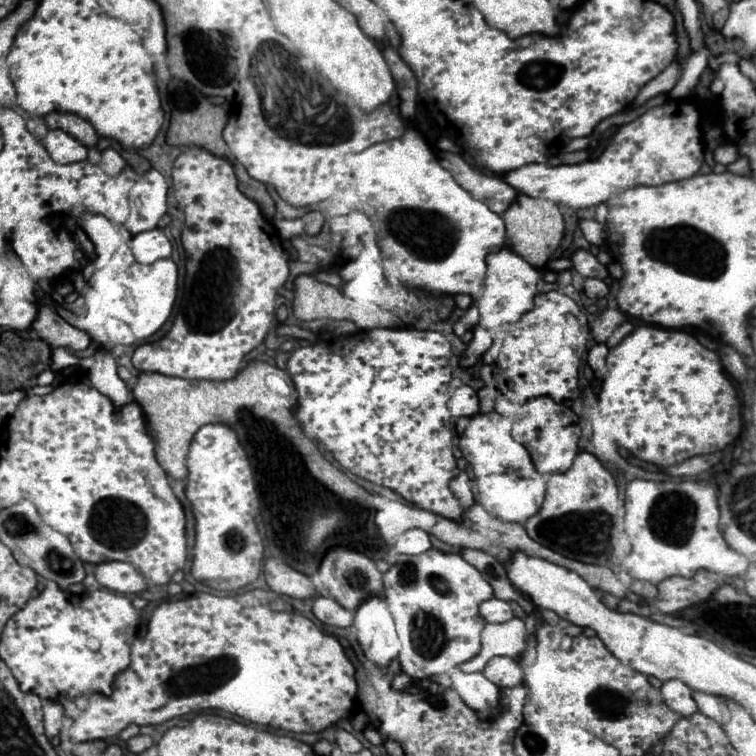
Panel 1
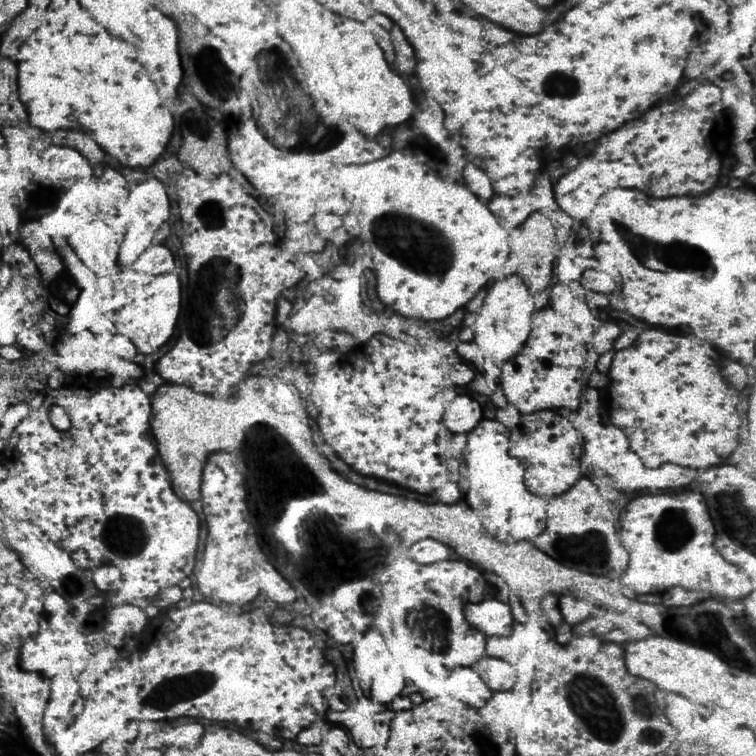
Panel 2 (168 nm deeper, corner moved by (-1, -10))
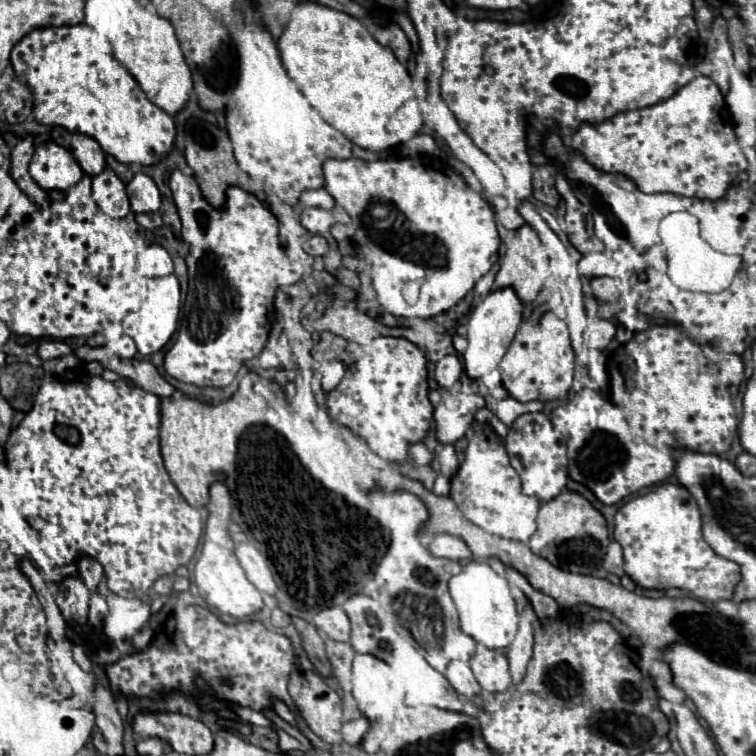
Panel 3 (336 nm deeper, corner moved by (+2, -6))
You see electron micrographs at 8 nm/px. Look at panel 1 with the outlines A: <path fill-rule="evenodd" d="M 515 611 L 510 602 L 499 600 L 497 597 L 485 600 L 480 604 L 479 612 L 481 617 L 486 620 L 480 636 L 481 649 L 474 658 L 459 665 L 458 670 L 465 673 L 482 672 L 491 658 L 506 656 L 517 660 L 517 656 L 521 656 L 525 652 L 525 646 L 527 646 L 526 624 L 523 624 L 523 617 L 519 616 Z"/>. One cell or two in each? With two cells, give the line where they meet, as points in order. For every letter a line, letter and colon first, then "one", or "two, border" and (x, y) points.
A: two, border (518, 615), (507, 621), (486, 623)

